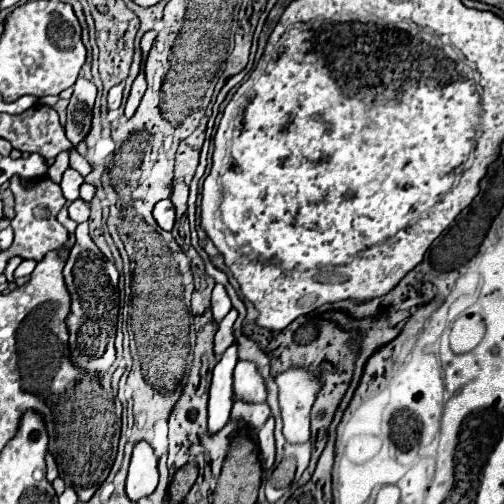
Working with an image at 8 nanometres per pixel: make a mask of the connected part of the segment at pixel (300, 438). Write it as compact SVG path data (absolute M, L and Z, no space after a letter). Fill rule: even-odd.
M291 368L277 378L279 408L283 418L283 436L291 444L305 444L309 440L309 410L315 394L321 388L321 378L303 368Z

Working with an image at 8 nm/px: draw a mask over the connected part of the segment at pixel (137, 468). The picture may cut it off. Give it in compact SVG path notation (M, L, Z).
M139 440L133 448L125 492L131 500L139 500L143 496L149 496L157 488L157 482L159 468L155 450L147 440Z

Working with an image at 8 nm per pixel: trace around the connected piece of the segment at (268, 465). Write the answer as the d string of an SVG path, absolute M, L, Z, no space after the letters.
M269 416L269 420L265 422L265 426L259 430L257 434L257 442L259 442L259 456L263 462L265 470L273 468L275 462L275 438L273 438L273 428L275 428L275 420L273 416Z

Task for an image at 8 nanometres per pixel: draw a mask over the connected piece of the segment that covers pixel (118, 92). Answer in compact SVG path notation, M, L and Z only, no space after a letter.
M117 84L107 94L107 106L109 106L109 110L117 110L121 106L121 98L123 98L123 86Z

